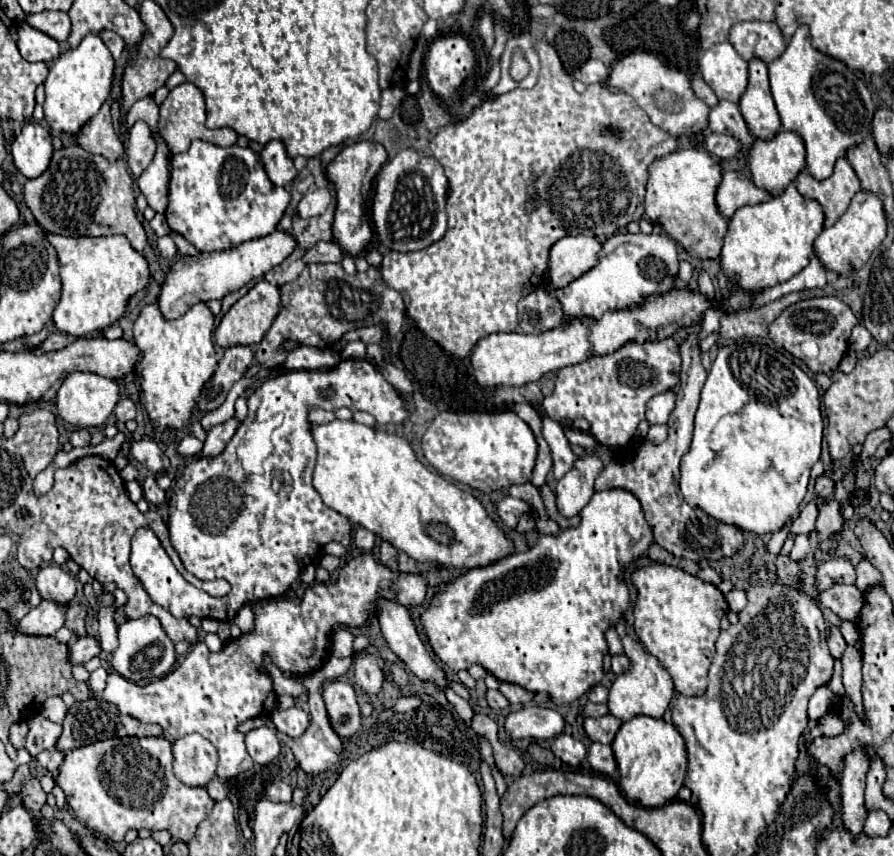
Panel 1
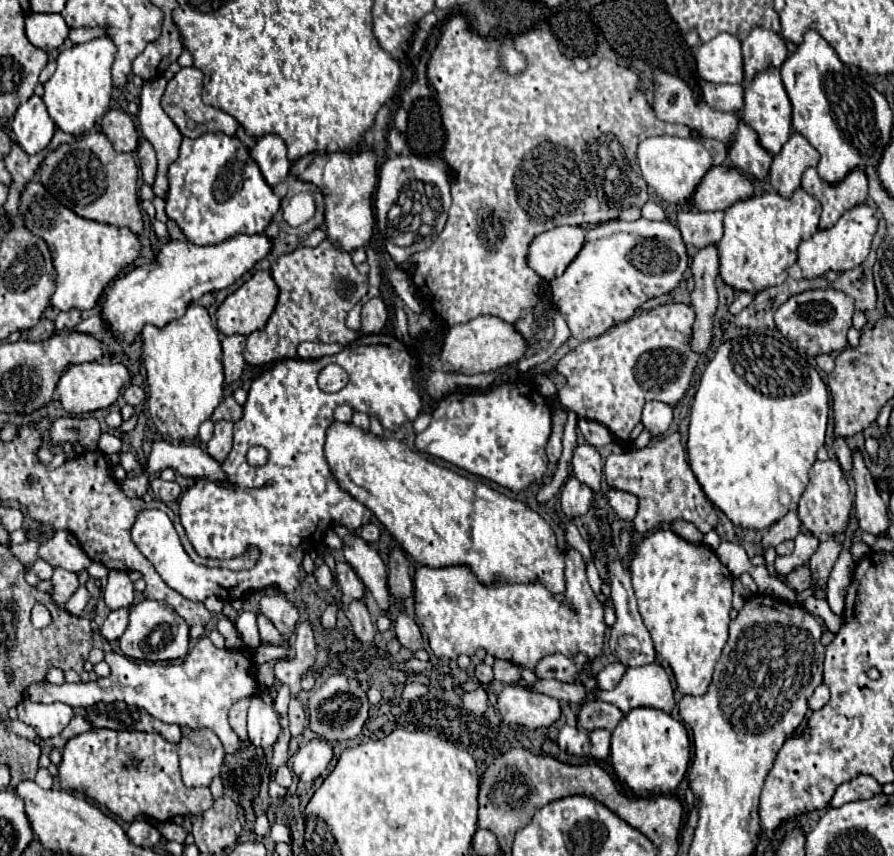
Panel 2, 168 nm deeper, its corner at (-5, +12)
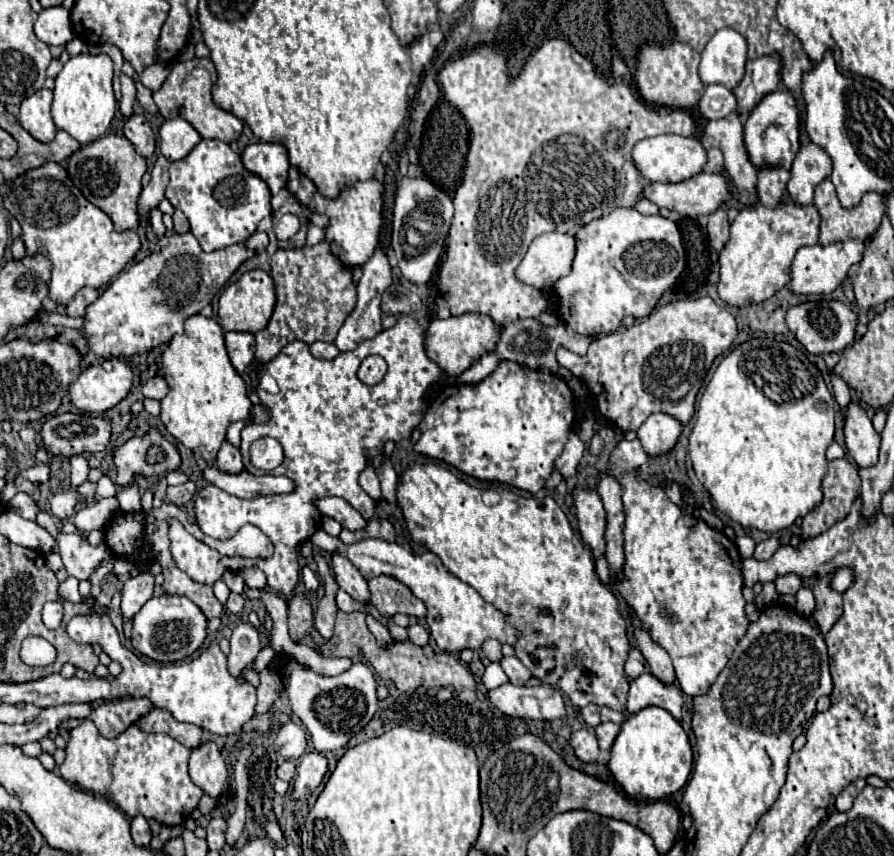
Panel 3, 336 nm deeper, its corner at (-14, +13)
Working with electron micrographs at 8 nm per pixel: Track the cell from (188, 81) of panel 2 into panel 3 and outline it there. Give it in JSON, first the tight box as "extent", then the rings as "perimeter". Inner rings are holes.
{"extent":[154,58,244,142],"perimeter":[[[194,58],[190,62],[176,64],[170,70],[162,88],[154,92],[154,102],[164,118],[182,116],[186,122],[190,122],[198,130],[202,138],[218,138],[222,142],[236,142],[242,134],[244,122],[236,118],[232,112],[226,112],[214,104],[210,96],[214,82],[216,82],[216,68],[210,62],[210,58]]]}

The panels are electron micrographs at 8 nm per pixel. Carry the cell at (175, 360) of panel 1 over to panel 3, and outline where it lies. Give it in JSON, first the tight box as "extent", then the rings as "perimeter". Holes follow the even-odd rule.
{"extent":[160,314,252,462],"perimeter":[[[202,314],[190,316],[184,334],[174,336],[162,352],[162,368],[168,394],[160,402],[160,418],[166,430],[206,462],[212,462],[226,438],[226,428],[236,420],[246,420],[252,408],[246,384],[230,364],[220,324]]]}

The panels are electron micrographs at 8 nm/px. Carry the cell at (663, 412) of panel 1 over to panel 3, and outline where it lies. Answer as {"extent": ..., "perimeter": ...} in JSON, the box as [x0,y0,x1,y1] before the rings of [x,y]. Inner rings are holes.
{"extent":[638,412,682,456],"perimeter":[[[654,412],[638,428],[638,440],[650,456],[668,452],[682,432],[682,424],[664,412]]]}

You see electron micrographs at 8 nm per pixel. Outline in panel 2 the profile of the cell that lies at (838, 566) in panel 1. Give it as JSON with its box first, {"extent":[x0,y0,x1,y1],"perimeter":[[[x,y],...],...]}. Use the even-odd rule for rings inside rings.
{"extent":[787,565,811,591],"perimeter":[[[807,565],[799,567],[799,569],[793,569],[789,575],[787,575],[787,587],[795,589],[795,591],[803,591],[803,589],[809,589],[811,587],[811,571]]]}

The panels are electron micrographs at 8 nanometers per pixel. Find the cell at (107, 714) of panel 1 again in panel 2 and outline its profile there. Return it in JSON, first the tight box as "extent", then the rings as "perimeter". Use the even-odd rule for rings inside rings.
{"extent":[87,703,181,745],"perimeter":[[[99,703],[87,709],[87,719],[97,727],[125,729],[125,731],[153,731],[163,735],[169,743],[177,745],[181,741],[181,729],[177,725],[161,723],[153,719],[145,709],[129,707],[125,703]]]}

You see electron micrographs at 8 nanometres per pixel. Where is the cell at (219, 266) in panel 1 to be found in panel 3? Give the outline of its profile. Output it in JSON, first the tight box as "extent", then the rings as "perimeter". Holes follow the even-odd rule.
{"extent":[84,232,256,356],"perimeter":[[[188,232],[186,236],[180,234],[166,234],[158,242],[158,250],[144,258],[142,262],[132,264],[126,272],[120,272],[110,286],[102,292],[102,296],[88,306],[84,334],[90,342],[90,348],[98,356],[132,356],[140,352],[148,352],[160,344],[166,344],[174,334],[182,334],[184,322],[188,316],[198,314],[206,304],[212,302],[212,296],[230,280],[230,276],[254,256],[256,252],[246,248],[244,244],[228,246],[226,250],[216,250],[206,254],[196,238]]]}

